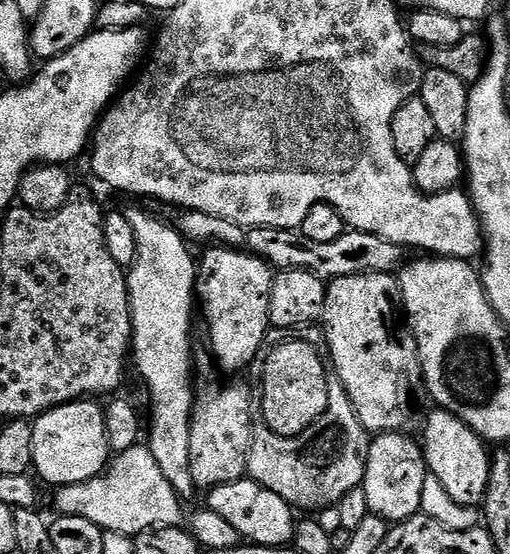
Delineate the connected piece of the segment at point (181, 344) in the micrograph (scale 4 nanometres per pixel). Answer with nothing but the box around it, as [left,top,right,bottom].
[125,210,199,500]

